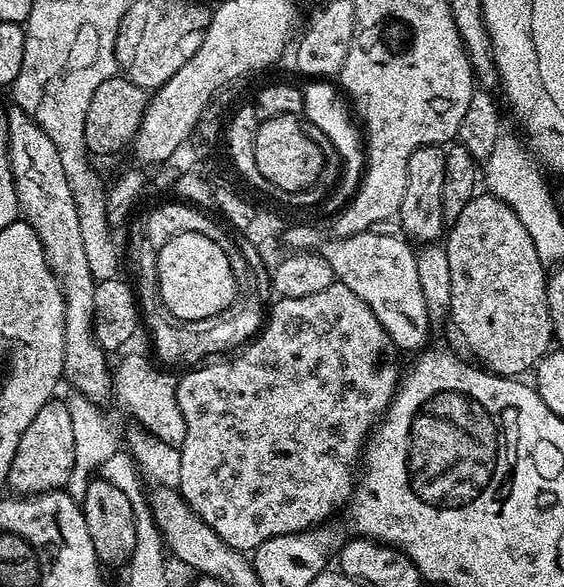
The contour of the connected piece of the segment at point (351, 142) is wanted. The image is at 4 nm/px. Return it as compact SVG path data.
M313 80L305 85L307 86L304 86L302 89L302 111L304 117L307 122L309 120L312 123L310 125L314 129L323 132L331 140L343 162L341 181L338 183L336 189L321 204L322 210L324 209L327 212L331 212L331 214L335 214L343 210L358 192L361 178L365 172L364 141L358 127L356 130L353 124L354 119L352 115L350 114L349 116L341 100L342 95L340 91L335 86L333 88L331 86L333 84L330 81Z

